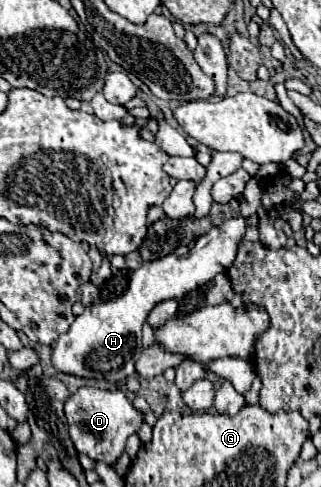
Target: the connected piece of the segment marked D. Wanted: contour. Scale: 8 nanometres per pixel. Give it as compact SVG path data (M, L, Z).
M80 387L66 401L64 411L76 451L108 465L124 453L126 439L138 433L140 425L144 423L144 413L140 413L122 391L102 391L96 387Z

